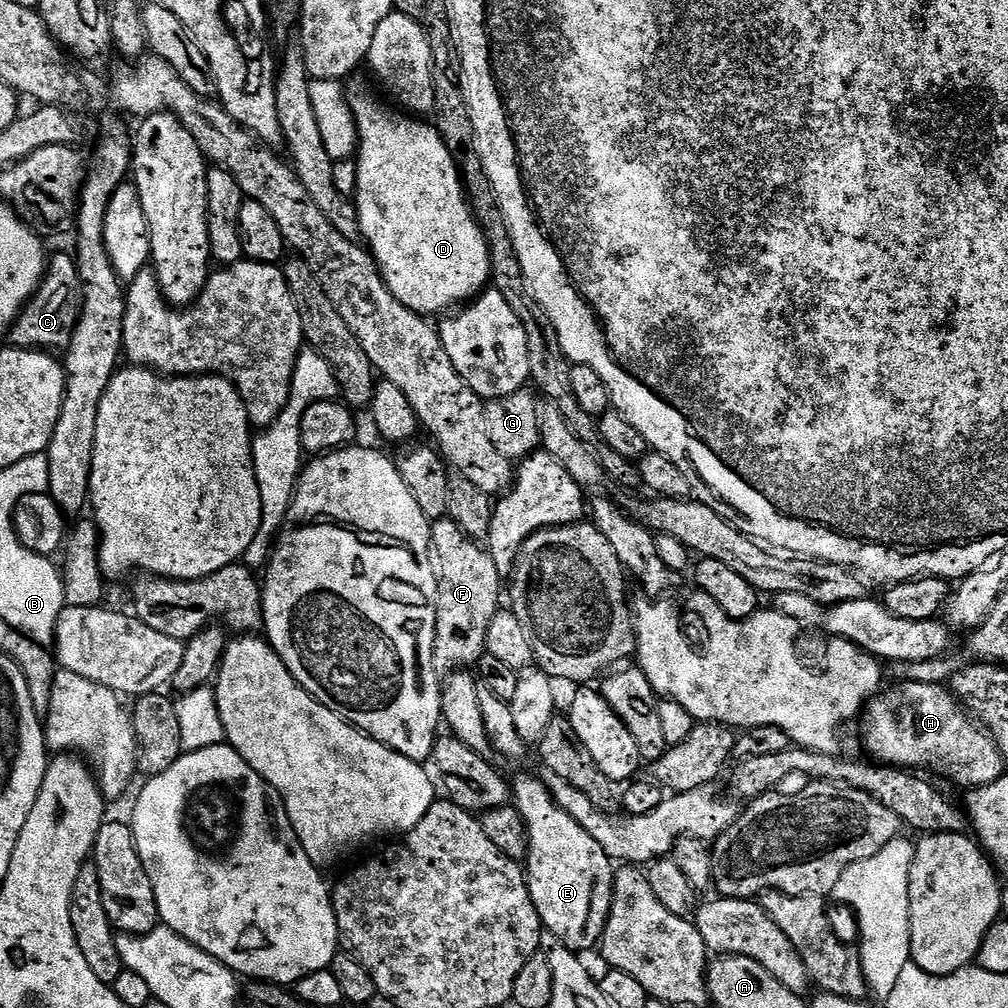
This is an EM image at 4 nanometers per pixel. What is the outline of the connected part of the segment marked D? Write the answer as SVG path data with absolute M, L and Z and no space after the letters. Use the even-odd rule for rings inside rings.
M351 84L347 85L346 95L356 123L358 141L354 157L357 166L354 203L360 223L358 232L361 237L364 235L363 243L376 261L380 276L390 294L394 294L402 306L425 318L436 318L457 306L467 305L489 287L492 267L488 239L468 203L456 159L450 154L446 142L442 142L435 123L423 124L420 121L423 119L415 115L405 114L395 107L387 108L374 93L367 92L360 84Z

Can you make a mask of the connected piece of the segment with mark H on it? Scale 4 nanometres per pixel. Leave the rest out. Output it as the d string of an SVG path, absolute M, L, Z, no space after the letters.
M907 682L900 687L904 688L894 688L890 692L887 690L877 692L864 706L862 719L859 721L860 732L864 735L864 748L872 755L869 757L873 761L905 770L929 768L930 771L937 772L938 775L945 776L956 784L961 784L964 790L990 786L1004 776L1006 762L996 743L969 715L965 705L953 696L951 687L930 682Z

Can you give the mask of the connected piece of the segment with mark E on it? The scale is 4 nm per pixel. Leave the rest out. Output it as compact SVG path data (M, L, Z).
M539 775L520 776L516 781L511 781L510 787L514 807L524 820L524 831L528 833L526 875L530 898L538 910L541 925L572 952L585 954L591 948L593 951L599 945L610 918L614 862L606 850L602 850L602 846L598 846L598 842L594 842L594 838L590 838L590 834L586 834L586 830L582 830L582 826L578 826L570 814L566 814L566 810L562 810L562 806L552 801L550 790L546 790Z

